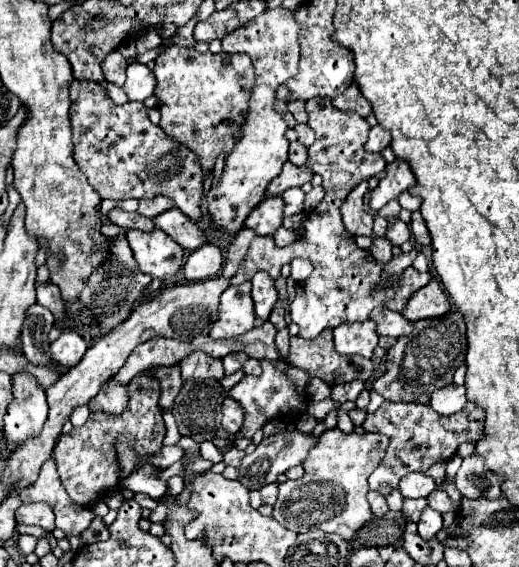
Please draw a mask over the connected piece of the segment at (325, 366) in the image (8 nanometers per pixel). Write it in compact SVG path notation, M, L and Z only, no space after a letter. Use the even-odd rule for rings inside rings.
M327 329L323 331L317 339L301 339L301 337L291 337L291 349L289 349L289 365L299 367L303 371L309 371L309 375L323 379L325 383L329 383L331 387L337 383L347 383L353 379L361 379L367 381L373 373L373 363L371 359L365 359L361 355L353 355L353 357L343 357L335 351L333 347L333 331Z

